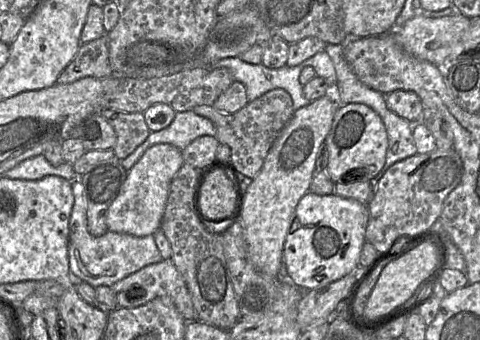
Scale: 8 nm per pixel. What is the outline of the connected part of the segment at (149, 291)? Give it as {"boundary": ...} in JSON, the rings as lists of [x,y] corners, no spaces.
{"boundary":[[[170,259],[148,265],[116,282],[111,288],[116,294],[118,307],[137,308],[154,298],[166,296],[171,300],[175,309],[183,316],[186,322],[199,322],[197,321],[197,312],[186,283]]]}

